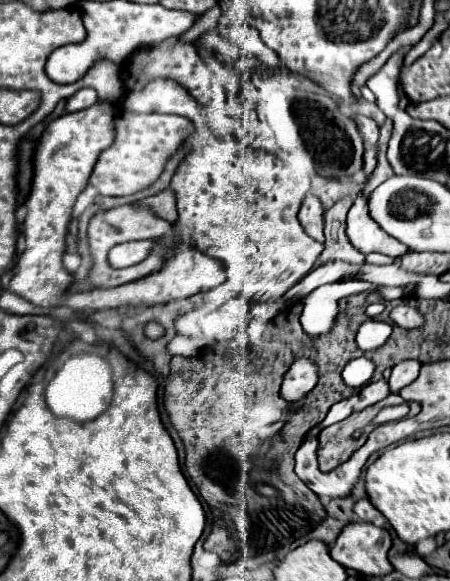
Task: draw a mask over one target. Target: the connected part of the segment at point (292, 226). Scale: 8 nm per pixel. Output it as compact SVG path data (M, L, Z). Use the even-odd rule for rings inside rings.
M218 139L194 147L182 159L172 177L172 189L176 193L178 207L176 223L154 217L148 209L138 209L135 204L98 212L89 222L87 231L92 255L88 281L94 287L116 287L140 279L146 273L156 271L162 265L164 253L176 241L182 241L188 235L188 239L194 241L202 253L218 259L228 255L228 245L246 245L246 263L256 263L256 267L248 267L248 273L252 271L260 275L258 271L262 271L262 295L252 297L256 301L280 299L300 277L312 269L316 257L322 251L322 243L308 237L298 221L302 197L306 197L304 177L298 179L292 173L286 177L288 173L282 163L278 165L278 159L270 161L270 165L238 165L242 157L246 157L250 163L266 161L264 151L250 149L238 139ZM133 240L155 240L154 249L142 263L126 269L110 267L106 257L108 251L118 243Z

